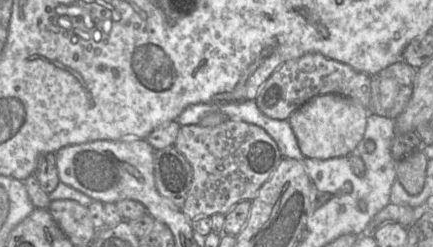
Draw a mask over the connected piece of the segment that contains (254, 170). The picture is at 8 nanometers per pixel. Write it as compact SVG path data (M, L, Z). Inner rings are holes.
M229 119L216 126L183 125L174 146L186 157L193 169L191 187L181 209L190 220L198 216L227 214L237 203L243 200L252 201L283 158L277 143L262 127Z

